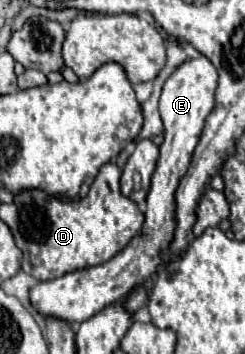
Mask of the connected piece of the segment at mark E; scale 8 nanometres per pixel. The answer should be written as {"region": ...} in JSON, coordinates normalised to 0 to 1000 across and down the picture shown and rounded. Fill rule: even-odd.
{"region":[[[845,161],[755,172],[673,229],[649,280],[649,319],[673,347],[673,376],[665,376],[673,398],[649,415],[657,432],[641,449],[633,489],[616,500],[592,630],[567,664],[502,709],[486,709],[461,732],[445,732],[420,749],[322,760],[257,782],[233,782],[216,794],[176,794],[151,811],[135,811],[118,845],[159,890],[241,895],[282,912],[339,912],[347,901],[404,884],[420,867],[486,850],[494,839],[527,833],[543,816],[592,805],[592,794],[608,794],[633,777],[673,709],[706,686],[706,664],[722,641],[722,613],[714,613],[722,517],[755,500],[755,483],[771,477],[771,460],[788,449],[788,427],[829,376],[837,336],[878,302],[878,251],[886,251],[886,201]]]}

